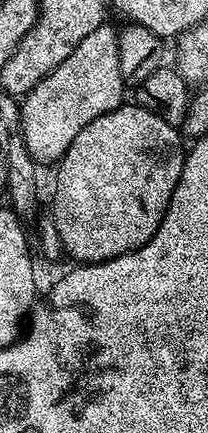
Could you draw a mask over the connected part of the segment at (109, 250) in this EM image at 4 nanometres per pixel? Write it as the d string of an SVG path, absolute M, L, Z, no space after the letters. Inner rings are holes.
M124 103L93 119L93 123L69 143L57 162L59 170L55 173L55 194L51 197L49 219L55 225L62 252L68 253L72 262L92 265L149 243L163 221L173 191L181 179L185 156L183 144L184 138L176 126L165 123L161 115L137 103Z

